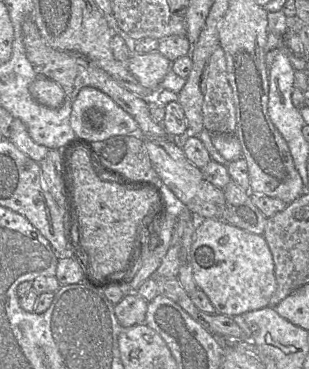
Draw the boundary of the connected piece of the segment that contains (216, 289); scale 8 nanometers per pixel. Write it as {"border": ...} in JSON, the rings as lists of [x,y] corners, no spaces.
{"border":[[[220,218],[198,219],[191,246],[192,276],[217,313],[234,317],[270,305],[276,290],[274,261],[263,235],[250,233]]]}

